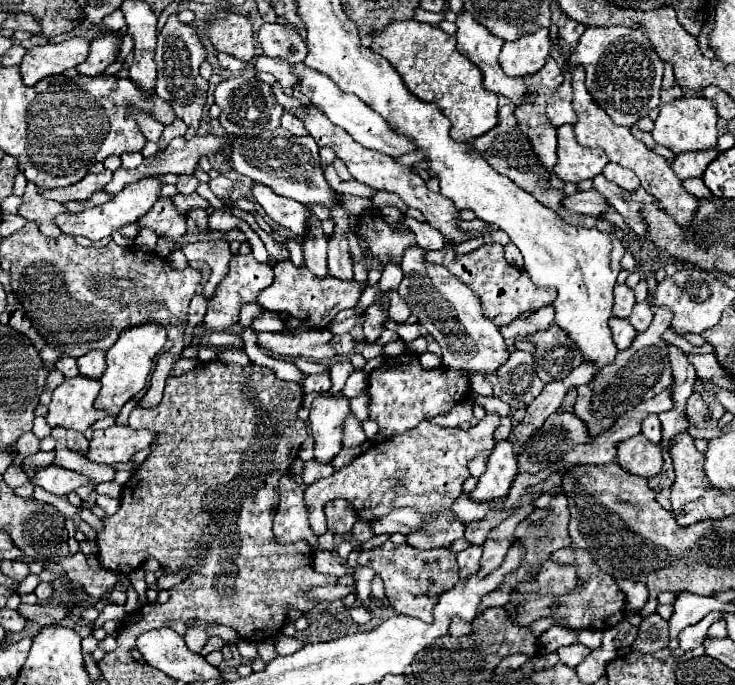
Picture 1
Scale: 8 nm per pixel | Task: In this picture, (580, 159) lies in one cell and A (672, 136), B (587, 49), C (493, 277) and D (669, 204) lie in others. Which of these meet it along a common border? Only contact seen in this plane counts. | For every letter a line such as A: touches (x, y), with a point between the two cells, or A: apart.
A: apart
B: touches (565, 124)
C: apart
D: touches (589, 147)

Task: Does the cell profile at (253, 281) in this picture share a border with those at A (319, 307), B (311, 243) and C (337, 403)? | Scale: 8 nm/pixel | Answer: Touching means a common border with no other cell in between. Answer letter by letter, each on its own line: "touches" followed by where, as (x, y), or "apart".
A: touches (267, 286)
B: apart
C: apart

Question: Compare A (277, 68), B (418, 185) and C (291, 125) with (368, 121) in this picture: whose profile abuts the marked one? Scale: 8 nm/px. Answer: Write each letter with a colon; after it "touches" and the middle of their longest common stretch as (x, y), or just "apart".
A: touches (295, 73)
B: touches (348, 132)
C: apart

